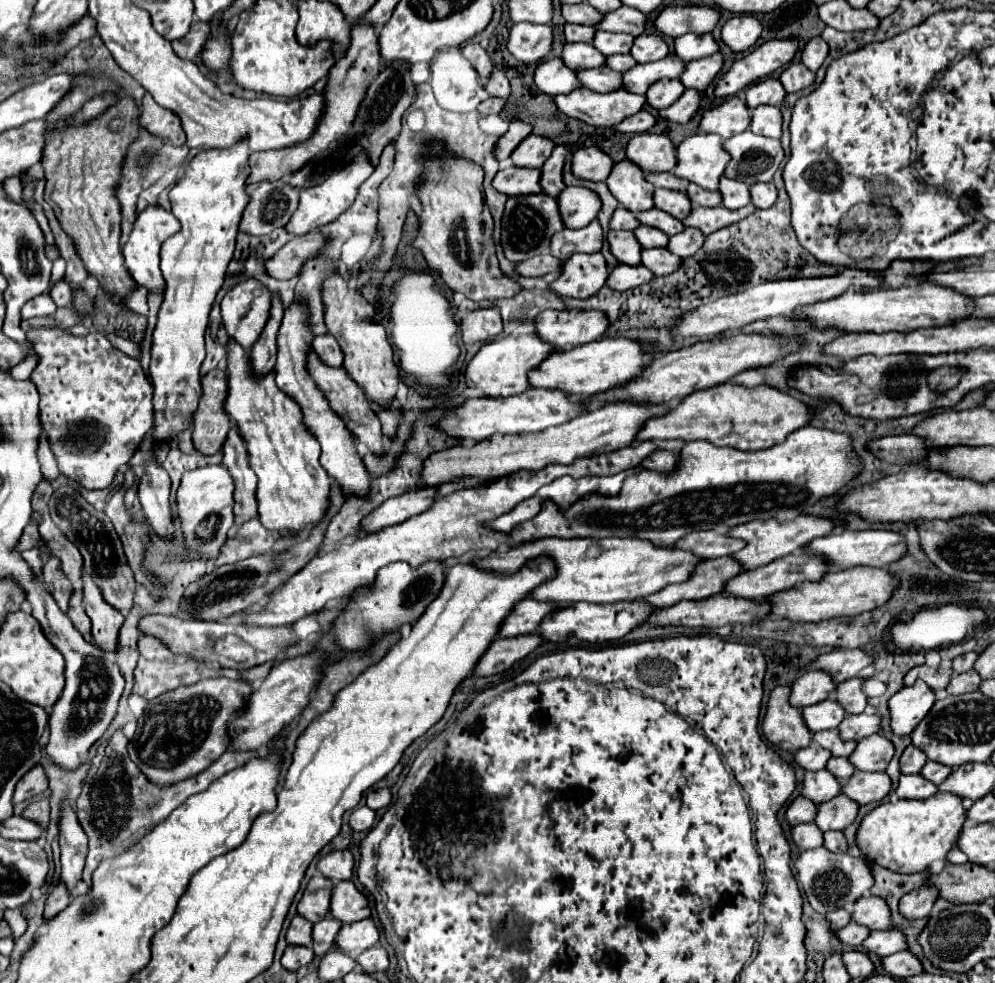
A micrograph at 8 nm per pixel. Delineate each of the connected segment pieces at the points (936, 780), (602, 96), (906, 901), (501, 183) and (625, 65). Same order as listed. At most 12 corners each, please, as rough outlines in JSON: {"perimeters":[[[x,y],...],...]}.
{"perimeters":[[[928,761],[920,773],[934,785],[952,773],[952,767]],[[576,89],[554,101],[594,127],[638,113],[646,95]],[[922,885],[900,899],[900,913],[928,917],[938,891]],[[508,167],[494,187],[510,197],[540,193],[540,169]],[[630,53],[612,55],[606,65],[614,71],[624,73],[634,67],[636,61]]]}

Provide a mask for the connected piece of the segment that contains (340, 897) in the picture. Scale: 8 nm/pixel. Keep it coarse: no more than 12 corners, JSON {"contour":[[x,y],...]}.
{"contour":[[352,879],[332,889],[330,913],[342,923],[370,917],[368,897]]}

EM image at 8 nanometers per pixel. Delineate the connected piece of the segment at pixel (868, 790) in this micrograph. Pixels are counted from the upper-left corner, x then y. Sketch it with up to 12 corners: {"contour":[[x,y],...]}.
{"contour":[[856,771],[842,793],[860,805],[882,801],[892,789],[886,773]]}

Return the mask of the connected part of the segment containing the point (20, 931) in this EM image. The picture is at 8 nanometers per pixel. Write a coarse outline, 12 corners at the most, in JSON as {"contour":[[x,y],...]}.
{"contour":[[8,909],[8,921],[14,939],[22,937],[28,923],[18,909]]}

